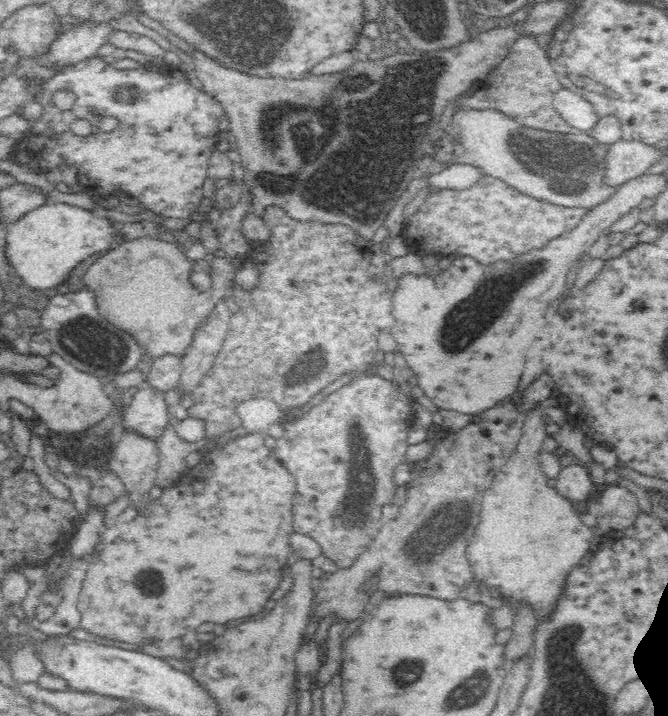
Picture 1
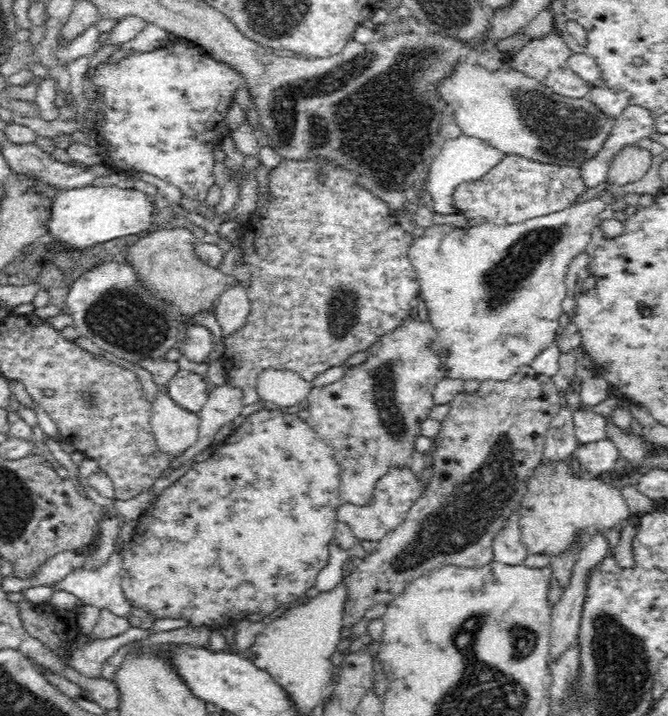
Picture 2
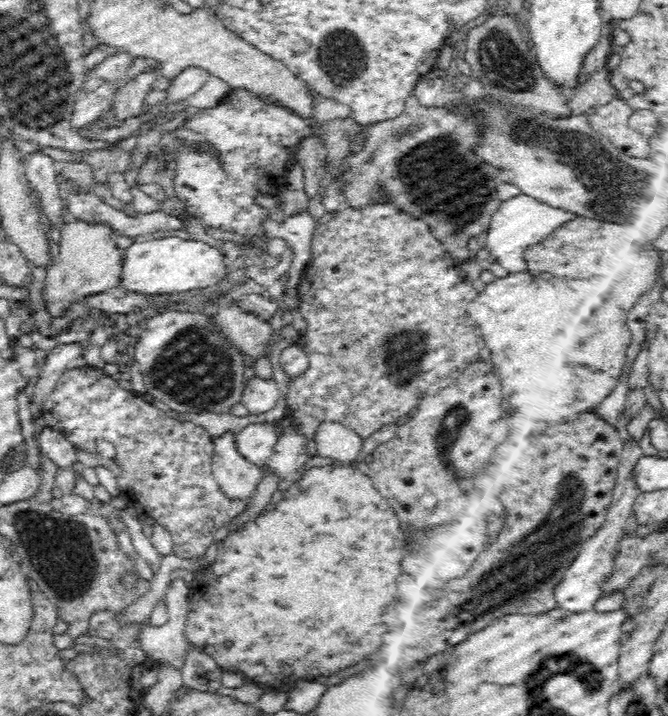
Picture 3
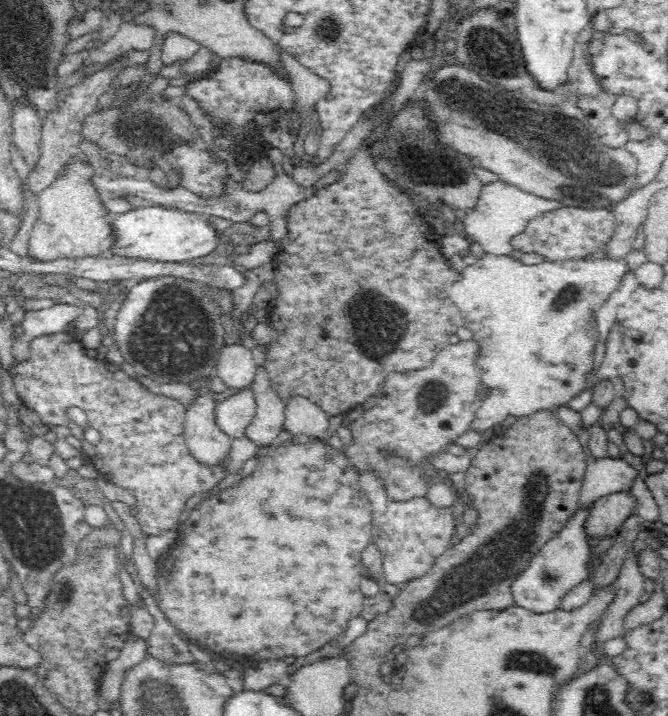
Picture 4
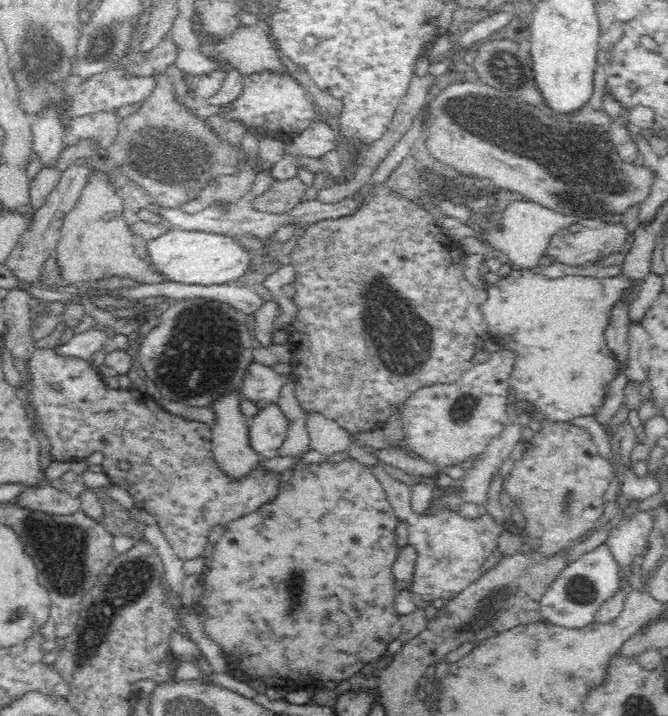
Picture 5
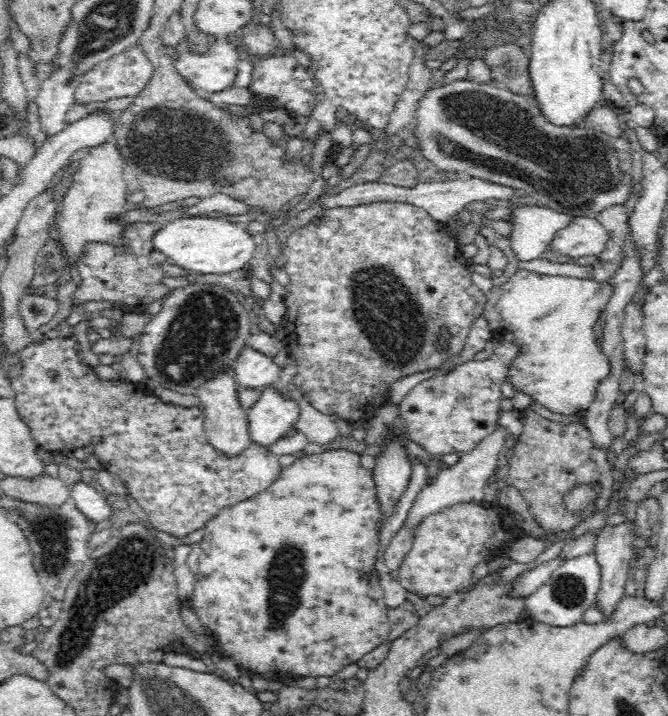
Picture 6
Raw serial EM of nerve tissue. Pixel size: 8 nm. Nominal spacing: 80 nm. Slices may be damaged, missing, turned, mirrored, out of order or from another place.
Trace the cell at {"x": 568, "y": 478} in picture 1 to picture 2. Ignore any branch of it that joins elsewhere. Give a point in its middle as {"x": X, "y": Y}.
{"x": 600, "y": 457}

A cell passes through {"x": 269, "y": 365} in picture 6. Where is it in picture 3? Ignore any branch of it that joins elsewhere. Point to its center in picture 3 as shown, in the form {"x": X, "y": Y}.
{"x": 259, "y": 395}

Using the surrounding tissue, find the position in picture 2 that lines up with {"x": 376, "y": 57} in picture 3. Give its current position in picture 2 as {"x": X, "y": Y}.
{"x": 323, "y": 7}

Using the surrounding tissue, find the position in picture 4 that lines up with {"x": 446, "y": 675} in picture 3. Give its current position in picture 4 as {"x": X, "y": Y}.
{"x": 393, "y": 662}

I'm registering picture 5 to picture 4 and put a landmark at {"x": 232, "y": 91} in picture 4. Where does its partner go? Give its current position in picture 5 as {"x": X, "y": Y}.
{"x": 240, "y": 108}

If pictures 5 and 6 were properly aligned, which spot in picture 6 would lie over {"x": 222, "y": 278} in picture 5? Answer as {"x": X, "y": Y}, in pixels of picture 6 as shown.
{"x": 209, "y": 261}

